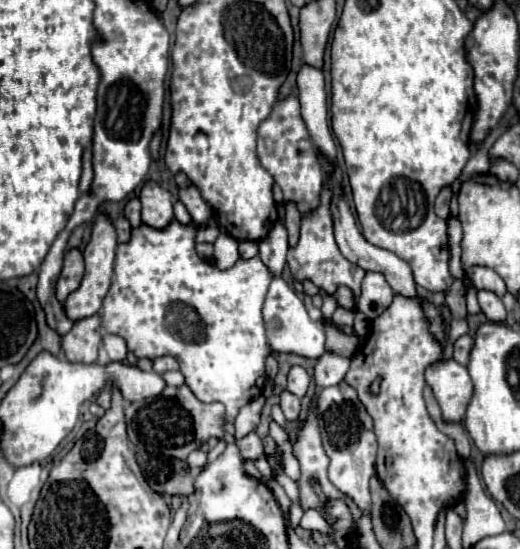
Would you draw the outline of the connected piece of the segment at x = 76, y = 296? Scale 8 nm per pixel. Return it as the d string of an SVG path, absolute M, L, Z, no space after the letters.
M97 214L95 224L93 224L93 234L89 244L83 250L85 256L85 276L81 286L69 294L69 298L65 300L65 312L71 320L81 320L81 318L89 318L93 314L97 314L101 310L101 302L109 292L111 286L111 278L113 278L113 262L115 262L115 252L117 252L117 230L115 224L111 220L111 216L107 214Z

